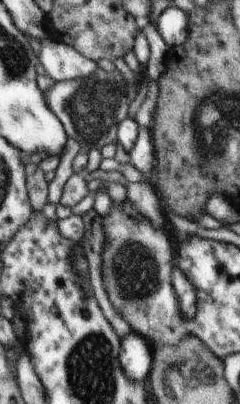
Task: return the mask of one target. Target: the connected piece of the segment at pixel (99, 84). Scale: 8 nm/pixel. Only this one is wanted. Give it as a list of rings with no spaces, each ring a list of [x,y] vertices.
[[[96,68],[90,75],[73,80],[54,82],[46,92],[46,105],[64,126],[68,137],[81,144],[81,151],[101,150],[118,137],[118,124],[130,113],[126,79],[123,75],[108,74]]]

